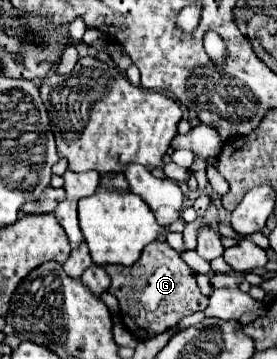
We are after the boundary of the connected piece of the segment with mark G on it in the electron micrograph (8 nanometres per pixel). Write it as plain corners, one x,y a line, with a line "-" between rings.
153,241
143,251
141,259
131,267
107,265
107,275
111,277
109,293
117,297
125,327
143,341
167,331
183,317
203,311
207,307
207,297
199,291
195,283
195,273
187,267
181,255
167,243

